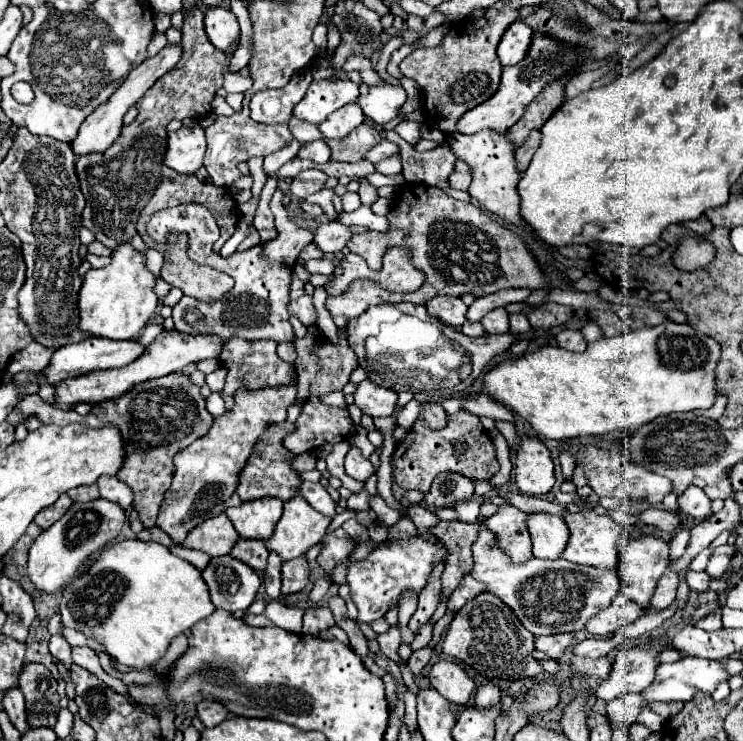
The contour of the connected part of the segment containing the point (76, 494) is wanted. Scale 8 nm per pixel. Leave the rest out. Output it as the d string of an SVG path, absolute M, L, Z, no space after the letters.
M85 485L85 487L79 487L79 489L67 491L67 495L77 503L77 501L93 501L93 499L97 499L99 491L97 491L97 485Z

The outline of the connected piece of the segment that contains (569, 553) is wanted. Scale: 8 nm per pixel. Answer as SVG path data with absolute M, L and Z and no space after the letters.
M593 509L583 513L567 513L565 523L571 531L571 541L563 553L563 559L577 565L597 565L597 567L617 567L619 561L619 537L625 529L611 519L611 515L597 515Z

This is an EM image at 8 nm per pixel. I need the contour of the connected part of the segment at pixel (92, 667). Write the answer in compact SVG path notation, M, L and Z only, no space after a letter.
M73 647L73 663L81 665L83 669L95 673L95 675L101 677L101 679L107 677L107 673L105 673L105 671L101 669L101 665L99 665L97 653L95 653L91 647Z

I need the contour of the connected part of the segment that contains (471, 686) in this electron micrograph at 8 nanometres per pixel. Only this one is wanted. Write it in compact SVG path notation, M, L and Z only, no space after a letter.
M437 661L429 673L431 687L437 689L449 703L467 705L475 693L475 683L453 661Z

